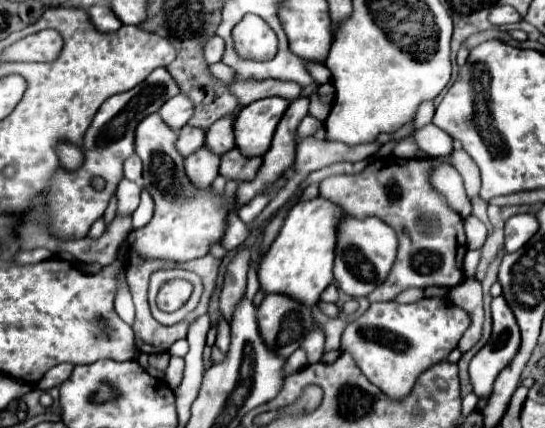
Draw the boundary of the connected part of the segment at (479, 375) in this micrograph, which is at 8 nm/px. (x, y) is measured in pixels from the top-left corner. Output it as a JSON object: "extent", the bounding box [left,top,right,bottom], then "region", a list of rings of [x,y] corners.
{"extent":[469,297,519,399],"region":[[[495,297],[491,303],[491,315],[493,315],[493,331],[491,331],[491,339],[489,343],[471,359],[469,363],[469,377],[471,377],[471,385],[473,385],[473,393],[483,399],[485,395],[491,393],[493,389],[493,381],[497,379],[497,375],[505,369],[505,365],[509,365],[509,361],[515,357],[517,353],[517,345],[519,345],[519,329],[517,329],[517,321],[507,305],[507,301],[503,297]]]}

